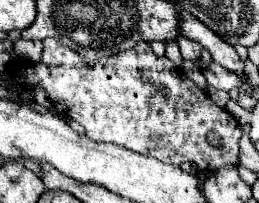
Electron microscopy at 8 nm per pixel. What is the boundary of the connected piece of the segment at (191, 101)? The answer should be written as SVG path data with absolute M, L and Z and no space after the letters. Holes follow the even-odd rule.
M56 38L44 40L44 56L38 64L22 64L18 68L22 84L36 88L38 84L44 86L48 100L54 104L54 108L78 124L84 126L86 136L94 142L112 142L118 146L124 146L128 150L134 150L138 154L150 154L152 158L158 158L162 162L180 166L182 162L190 162L202 172L212 172L222 166L236 166L238 164L238 140L242 136L240 124L236 118L226 112L224 108L218 108L210 96L200 90L182 70L180 66L172 64L168 58L158 58L152 54L150 44L136 44L130 50L118 52L116 56L108 56L104 60L96 60L92 64L84 62L84 58L74 52L72 48L58 46ZM210 130L216 130L222 136L222 146L214 148L206 142L206 134Z

